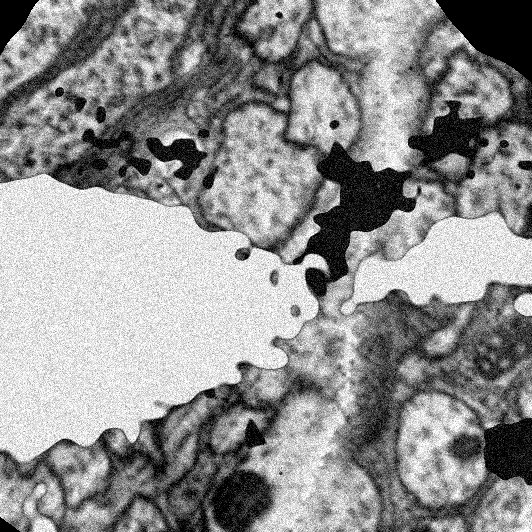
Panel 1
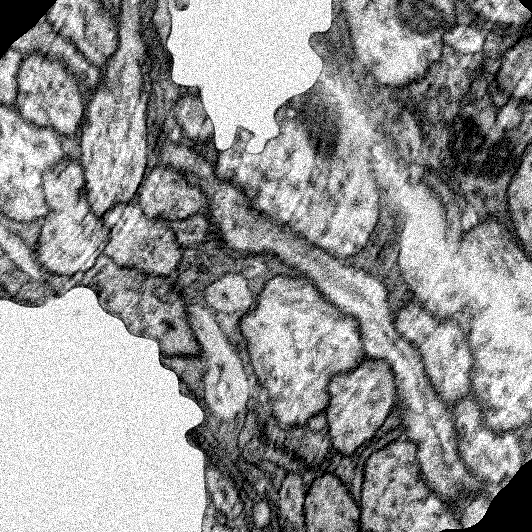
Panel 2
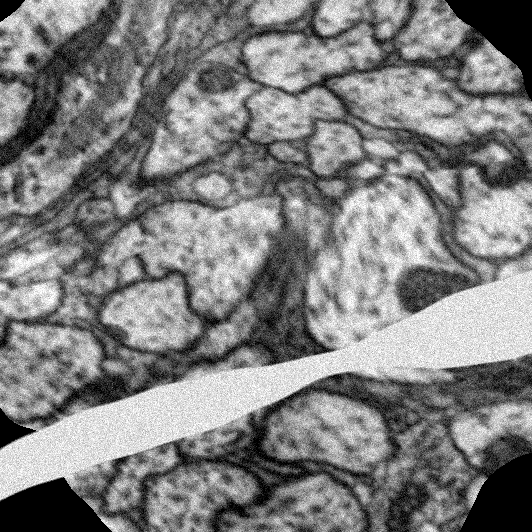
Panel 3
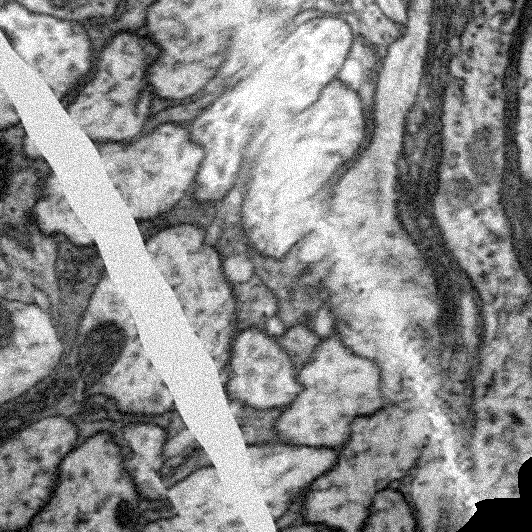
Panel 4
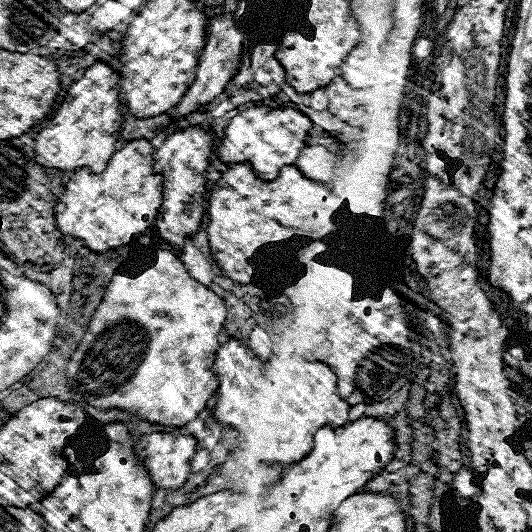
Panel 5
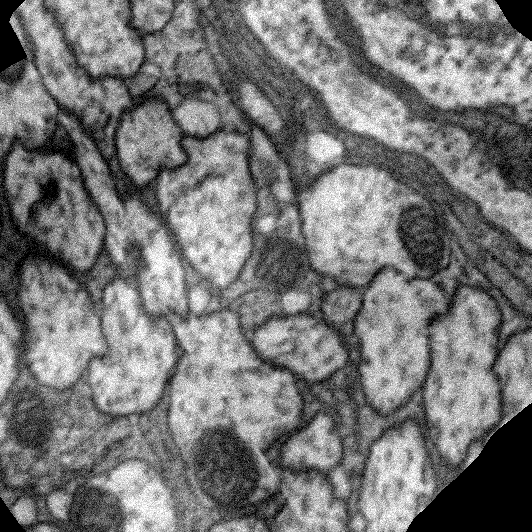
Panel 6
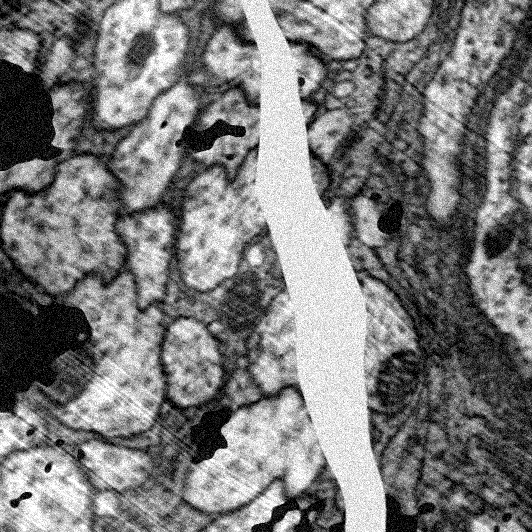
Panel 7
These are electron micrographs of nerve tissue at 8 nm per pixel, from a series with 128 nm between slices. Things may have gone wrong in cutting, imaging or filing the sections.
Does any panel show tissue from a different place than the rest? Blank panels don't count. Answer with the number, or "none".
none

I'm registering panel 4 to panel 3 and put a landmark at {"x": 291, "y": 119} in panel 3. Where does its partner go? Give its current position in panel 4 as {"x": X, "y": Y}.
{"x": 334, "y": 380}

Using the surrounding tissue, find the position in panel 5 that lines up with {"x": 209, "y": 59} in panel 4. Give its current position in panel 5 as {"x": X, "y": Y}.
{"x": 191, "y": 72}

